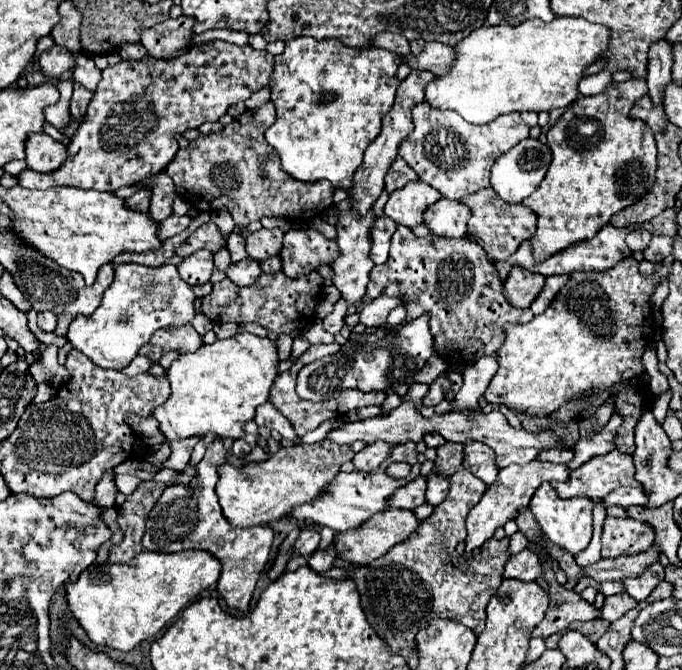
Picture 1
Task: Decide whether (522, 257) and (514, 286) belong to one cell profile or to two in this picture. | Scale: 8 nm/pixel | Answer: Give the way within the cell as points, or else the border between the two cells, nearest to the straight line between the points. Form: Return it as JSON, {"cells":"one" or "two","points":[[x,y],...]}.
{"cells":"two","points":[[503,280],[506,280],[507,275],[515,265],[520,265],[525,269],[532,270],[532,272],[540,273],[546,278]]}

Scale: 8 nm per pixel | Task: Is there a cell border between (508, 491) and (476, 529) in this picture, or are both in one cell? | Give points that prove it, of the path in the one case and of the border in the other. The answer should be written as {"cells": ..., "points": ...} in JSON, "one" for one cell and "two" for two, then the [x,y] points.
{"cells":"one","points":[[491,523]]}

